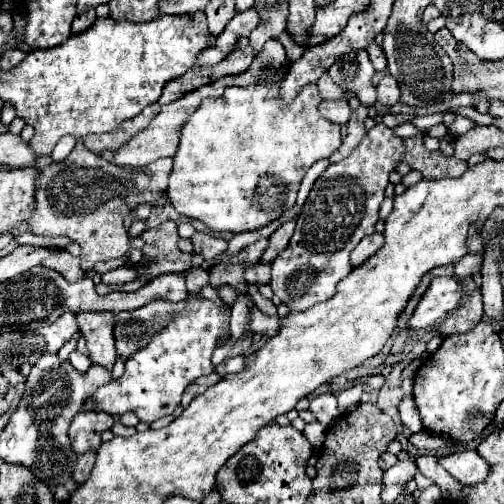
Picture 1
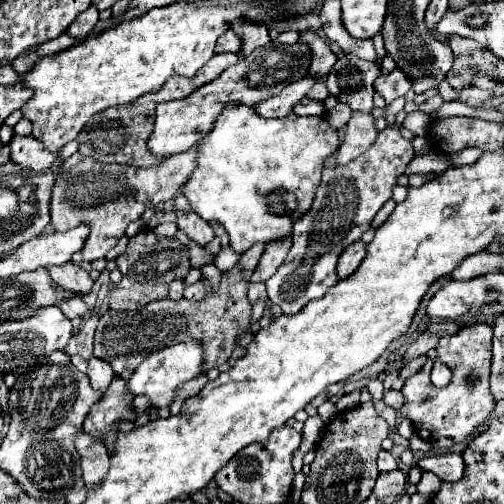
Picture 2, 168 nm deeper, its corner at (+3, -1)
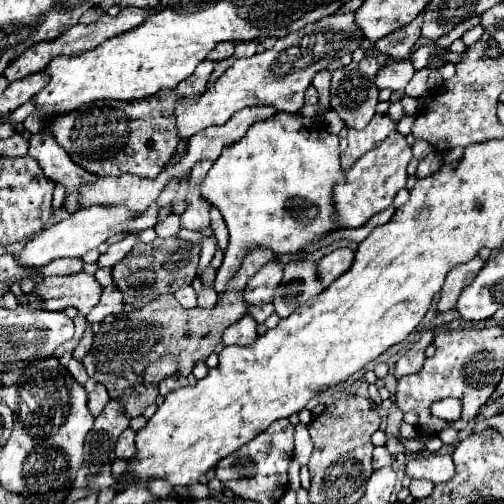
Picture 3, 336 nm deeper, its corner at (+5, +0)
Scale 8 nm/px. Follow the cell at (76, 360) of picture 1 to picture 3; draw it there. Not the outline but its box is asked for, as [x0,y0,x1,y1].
[67,358,87,384]

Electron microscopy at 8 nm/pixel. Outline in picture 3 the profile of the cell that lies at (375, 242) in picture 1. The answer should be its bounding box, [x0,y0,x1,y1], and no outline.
[319,248,355,286]

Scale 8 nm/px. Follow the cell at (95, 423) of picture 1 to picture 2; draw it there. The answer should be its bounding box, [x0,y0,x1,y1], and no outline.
[75,431,109,489]

